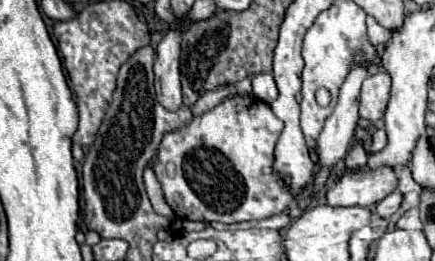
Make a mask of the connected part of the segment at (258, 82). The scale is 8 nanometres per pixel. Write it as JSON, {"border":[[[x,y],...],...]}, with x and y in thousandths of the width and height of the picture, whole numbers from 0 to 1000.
{"border":[[[591,284],[577,299],[582,314],[582,360],[586,375],[623,398],[632,375],[637,375],[637,330],[632,330],[632,307],[623,284]]]}

